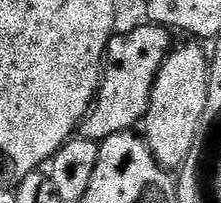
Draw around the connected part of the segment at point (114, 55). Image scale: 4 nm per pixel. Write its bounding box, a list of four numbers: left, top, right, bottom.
[79,24,173,143]

